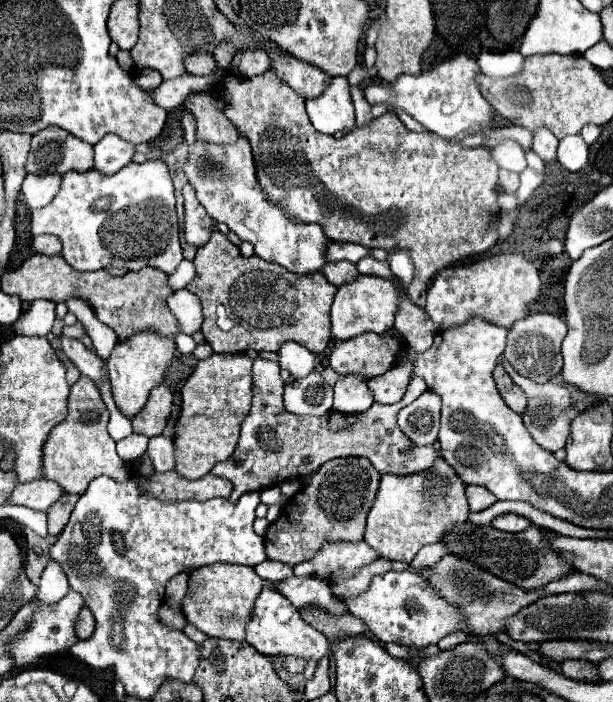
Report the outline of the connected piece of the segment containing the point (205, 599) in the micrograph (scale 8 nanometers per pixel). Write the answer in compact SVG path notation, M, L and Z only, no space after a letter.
M213 563L201 569L195 569L189 575L189 589L183 599L185 619L203 631L209 637L245 641L245 627L253 615L255 599L264 587L264 581L251 567L231 565L231 563Z

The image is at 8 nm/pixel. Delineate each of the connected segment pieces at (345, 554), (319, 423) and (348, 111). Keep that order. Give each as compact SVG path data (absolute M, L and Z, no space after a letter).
M335 541L321 545L315 557L295 565L293 573L297 577L317 577L331 585L333 581L353 577L361 567L371 565L375 559L379 559L379 553L365 541Z
M257 357L253 361L253 407L243 419L237 449L227 461L217 463L211 473L233 483L231 501L237 501L243 493L263 491L287 479L303 479L321 463L335 457L365 457L379 473L421 473L431 469L441 453L433 445L415 445L405 437L397 425L397 413L401 407L403 403L373 403L367 411L351 415L339 411L321 417L293 415L283 407L283 379L279 375L279 365Z
M333 77L331 79L331 85L315 99L307 99L307 115L313 123L313 127L319 131L319 133L329 133L329 135L335 135L337 131L351 131L355 127L355 111L353 111L353 101L351 101L351 95L349 95L349 83L345 77Z

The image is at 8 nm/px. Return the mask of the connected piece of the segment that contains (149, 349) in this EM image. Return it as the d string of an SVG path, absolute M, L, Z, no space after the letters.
M153 331L137 333L131 339L119 341L115 345L113 353L107 359L107 369L109 369L115 405L125 417L135 417L143 409L149 397L149 391L163 383L163 373L167 363L173 359L173 353L175 353L175 341L163 339Z

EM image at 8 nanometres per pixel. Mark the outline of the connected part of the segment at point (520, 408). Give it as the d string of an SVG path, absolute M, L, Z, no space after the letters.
M501 365L495 367L493 371L493 379L497 383L497 389L503 397L503 401L515 411L515 413L523 413L525 405L527 405L527 397L523 395L523 391L511 381L511 377L505 373L505 369Z

